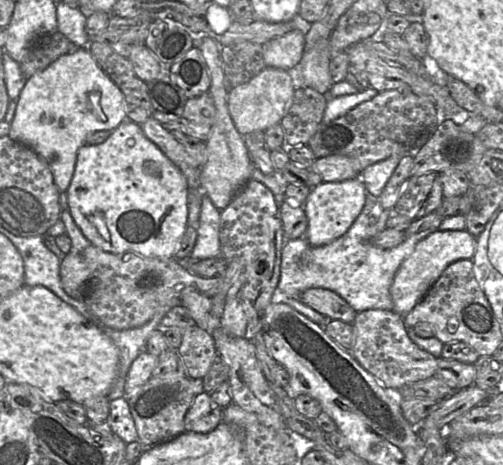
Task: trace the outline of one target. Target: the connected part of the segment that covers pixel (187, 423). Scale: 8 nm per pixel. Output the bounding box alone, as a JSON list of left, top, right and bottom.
[184,392,223,434]

